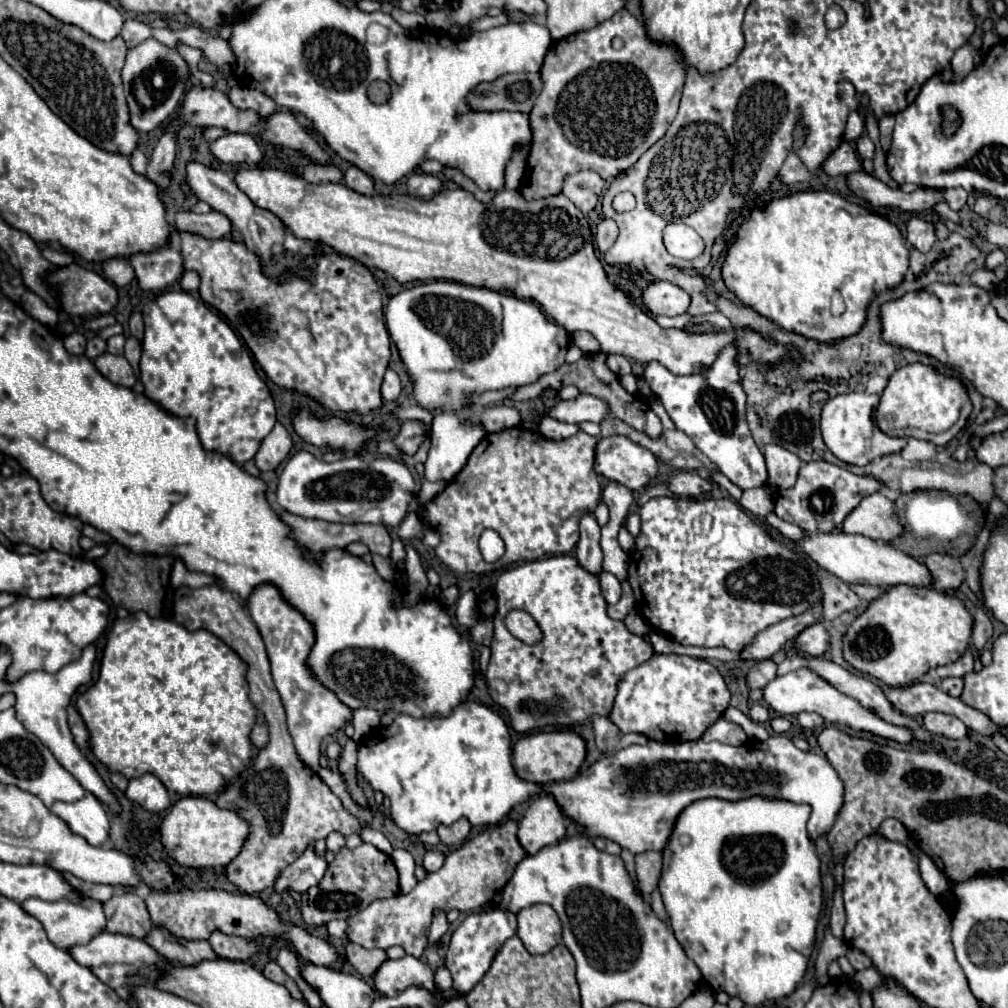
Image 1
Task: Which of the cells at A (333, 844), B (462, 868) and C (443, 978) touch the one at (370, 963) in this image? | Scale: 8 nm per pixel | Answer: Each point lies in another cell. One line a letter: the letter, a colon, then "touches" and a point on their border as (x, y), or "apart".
A: apart
B: touches (367, 947)
C: apart

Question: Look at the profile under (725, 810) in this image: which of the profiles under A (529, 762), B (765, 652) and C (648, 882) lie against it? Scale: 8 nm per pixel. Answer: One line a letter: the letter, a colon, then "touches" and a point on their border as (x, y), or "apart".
A: apart
B: apart
C: touches (661, 868)

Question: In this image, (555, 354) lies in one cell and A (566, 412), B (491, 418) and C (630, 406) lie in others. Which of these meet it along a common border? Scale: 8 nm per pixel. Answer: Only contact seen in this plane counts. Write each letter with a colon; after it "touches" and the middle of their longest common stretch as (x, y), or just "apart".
A: apart
B: touches (483, 427)
C: touches (539, 376)

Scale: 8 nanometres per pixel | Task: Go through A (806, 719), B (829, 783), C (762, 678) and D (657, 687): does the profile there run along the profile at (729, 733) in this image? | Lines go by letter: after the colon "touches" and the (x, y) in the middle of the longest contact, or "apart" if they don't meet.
A: apart
B: touches (723, 743)
C: apart
D: touches (710, 725)

